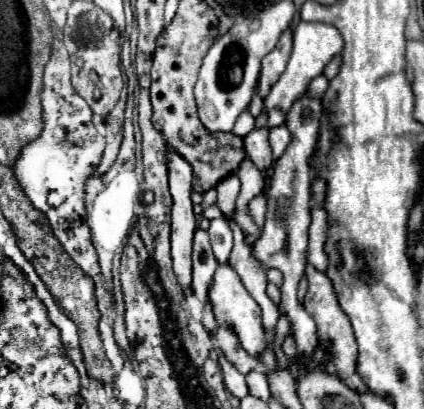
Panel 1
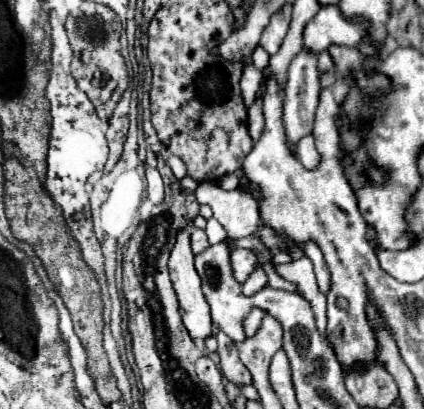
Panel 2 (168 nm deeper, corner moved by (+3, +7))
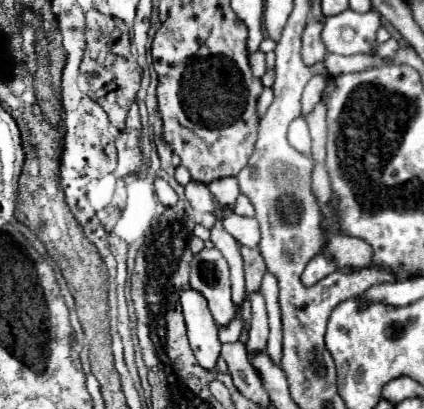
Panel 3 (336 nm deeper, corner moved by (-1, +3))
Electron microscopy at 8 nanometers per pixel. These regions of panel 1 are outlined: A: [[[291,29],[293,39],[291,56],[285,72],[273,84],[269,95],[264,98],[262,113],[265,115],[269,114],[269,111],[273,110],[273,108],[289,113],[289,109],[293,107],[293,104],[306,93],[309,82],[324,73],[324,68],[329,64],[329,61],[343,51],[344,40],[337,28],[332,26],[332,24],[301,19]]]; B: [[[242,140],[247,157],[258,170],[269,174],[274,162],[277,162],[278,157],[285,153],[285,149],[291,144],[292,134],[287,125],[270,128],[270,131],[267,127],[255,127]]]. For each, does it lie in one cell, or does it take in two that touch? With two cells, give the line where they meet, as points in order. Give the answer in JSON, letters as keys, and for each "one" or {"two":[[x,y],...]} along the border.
{"A":"one","B":{"two":[[269,131],[267,133],[267,141],[274,161]]}}

